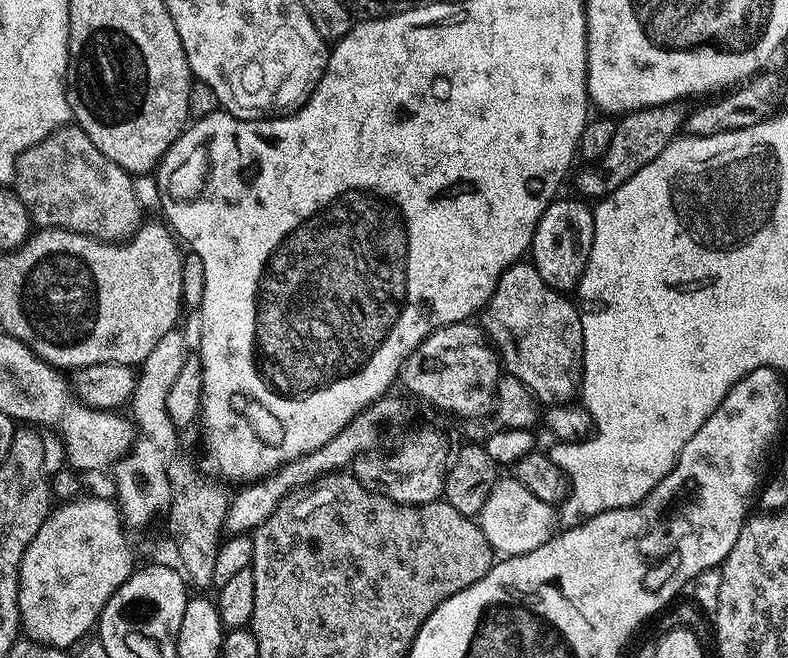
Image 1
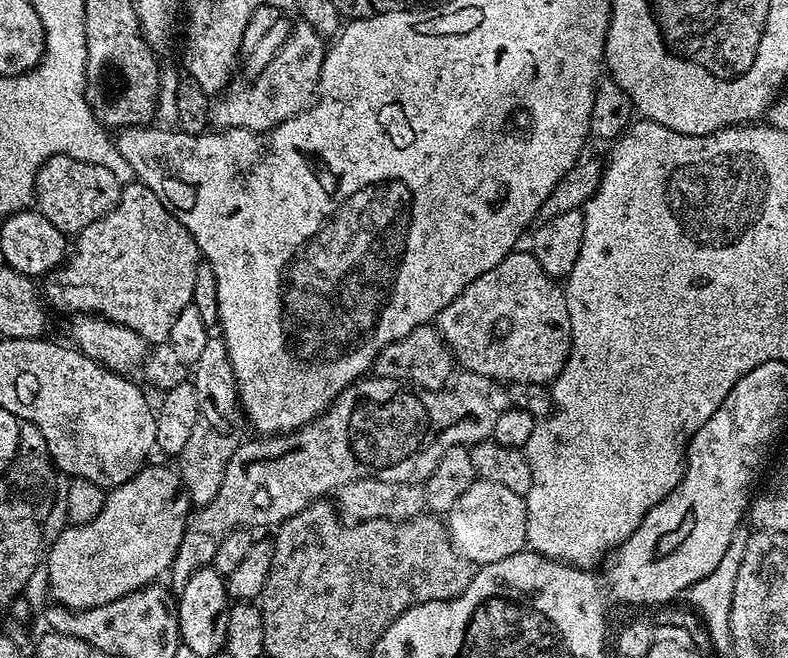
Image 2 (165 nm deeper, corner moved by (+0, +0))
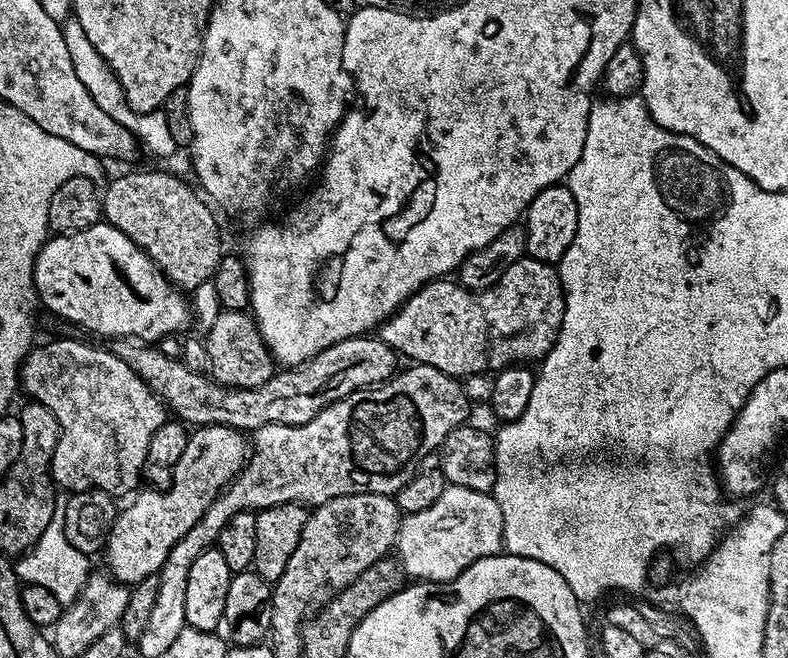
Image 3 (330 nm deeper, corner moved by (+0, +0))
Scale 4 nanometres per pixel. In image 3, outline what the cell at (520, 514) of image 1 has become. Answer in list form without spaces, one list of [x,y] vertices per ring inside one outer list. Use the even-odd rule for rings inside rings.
[[[448,484],[438,494],[438,502],[434,506],[426,506],[426,510],[407,513],[401,519],[394,547],[394,556],[405,577],[416,582],[447,582],[458,578],[462,570],[466,570],[474,562],[487,556],[495,556],[504,546],[504,523],[502,510],[495,496],[478,490],[466,490],[466,486]]]

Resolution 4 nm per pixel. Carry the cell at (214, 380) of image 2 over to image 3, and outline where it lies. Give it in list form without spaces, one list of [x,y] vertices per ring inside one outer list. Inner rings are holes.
[[[221,310],[214,326],[206,334],[204,340],[206,350],[210,354],[210,375],[219,384],[228,388],[253,388],[262,386],[262,382],[274,375],[274,361],[255,320],[247,311],[230,312]]]

